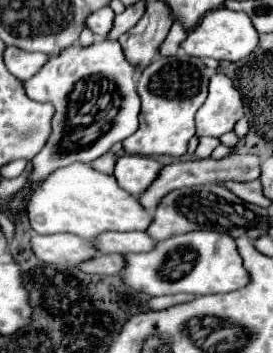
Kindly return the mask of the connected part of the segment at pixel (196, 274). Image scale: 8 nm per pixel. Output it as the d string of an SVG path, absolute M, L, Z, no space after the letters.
M189 231L163 239L147 253L127 253L125 267L121 273L123 283L151 297L173 295L173 293L193 293L193 295L215 295L229 293L247 285L249 275L243 269L243 261L237 253L231 235L217 231Z

